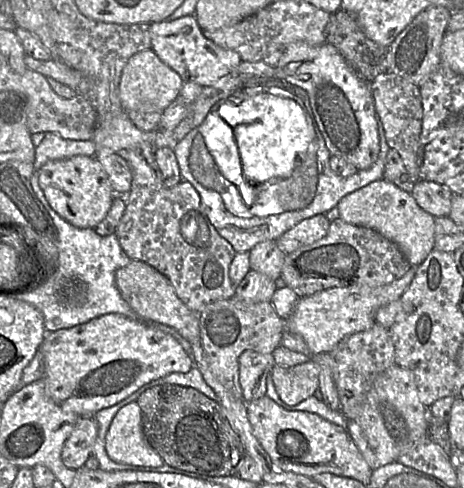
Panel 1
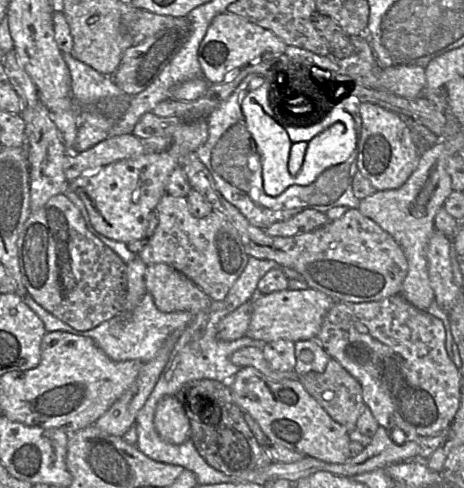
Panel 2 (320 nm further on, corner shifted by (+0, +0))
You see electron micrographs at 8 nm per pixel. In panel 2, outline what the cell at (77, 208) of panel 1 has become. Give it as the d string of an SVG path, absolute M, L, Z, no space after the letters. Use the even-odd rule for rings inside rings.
M207 118L184 121L172 138L172 145L165 152L119 160L85 173L69 183L69 189L82 200L96 232L125 244L145 238L150 215L166 194L169 176L182 165L188 154L196 152L206 142Z

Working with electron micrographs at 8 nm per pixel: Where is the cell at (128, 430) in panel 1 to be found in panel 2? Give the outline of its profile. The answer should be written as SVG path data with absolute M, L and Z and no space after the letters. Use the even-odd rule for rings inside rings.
M164 397L156 407L154 426L162 439L171 444L189 440L190 422L183 405L174 397Z

